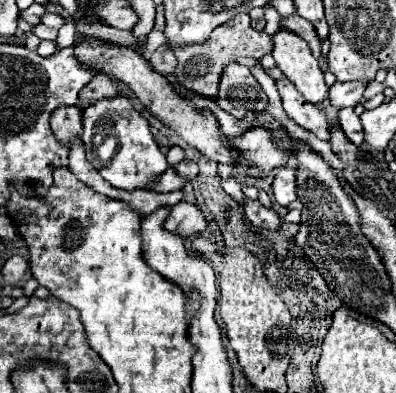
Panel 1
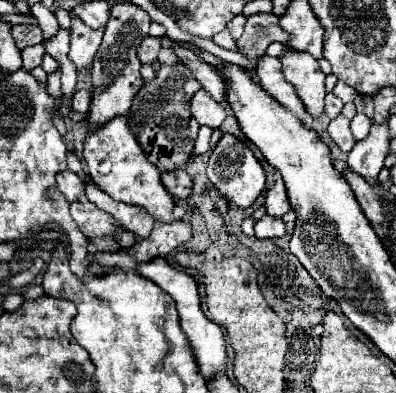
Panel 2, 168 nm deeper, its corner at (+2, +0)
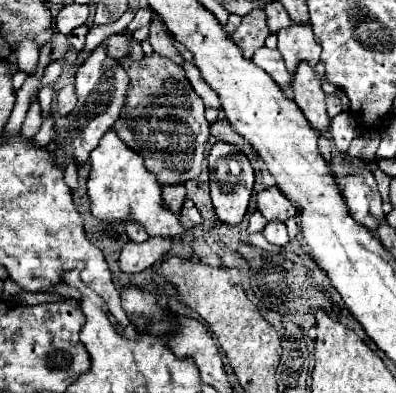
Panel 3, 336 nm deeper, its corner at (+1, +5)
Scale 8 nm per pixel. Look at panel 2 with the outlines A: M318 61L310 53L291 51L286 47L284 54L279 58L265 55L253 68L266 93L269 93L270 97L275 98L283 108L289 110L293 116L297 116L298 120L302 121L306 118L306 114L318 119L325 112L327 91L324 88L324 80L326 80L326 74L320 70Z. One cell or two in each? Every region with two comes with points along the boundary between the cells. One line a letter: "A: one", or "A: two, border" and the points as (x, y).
A: two, border (279, 58), (282, 77), (294, 89), (308, 113)

